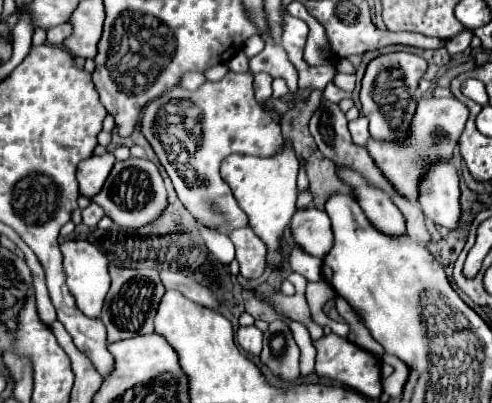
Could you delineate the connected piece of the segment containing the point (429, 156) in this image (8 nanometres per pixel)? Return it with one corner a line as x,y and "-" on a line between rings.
456,97
420,99
416,115
412,119
414,131
406,143
380,143
376,139
370,139
366,149
370,151
372,159
380,167
380,171
384,171
388,181
402,195
416,199
416,183
420,181
420,177
424,173
426,161
450,159
452,157
452,151
458,145
458,137
466,125
466,119
468,119
468,107
462,101
458,101

